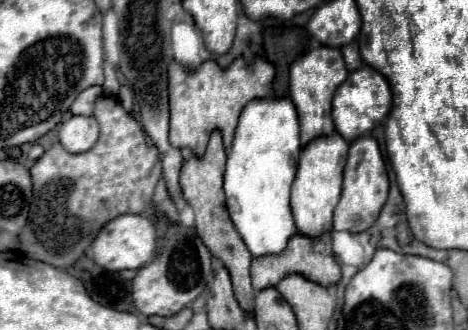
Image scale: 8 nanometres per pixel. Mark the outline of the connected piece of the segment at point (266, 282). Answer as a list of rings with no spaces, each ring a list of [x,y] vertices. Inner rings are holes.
[[[295,233],[285,251],[277,253],[277,255],[263,255],[263,257],[253,257],[251,263],[251,279],[253,279],[253,287],[257,291],[265,289],[265,287],[275,287],[279,283],[279,279],[283,279],[283,275],[289,273],[301,273],[311,281],[317,281],[319,285],[335,285],[341,279],[341,271],[339,271],[339,263],[335,261],[335,255],[331,251],[331,235],[325,233],[321,237],[305,237],[301,233]]]

